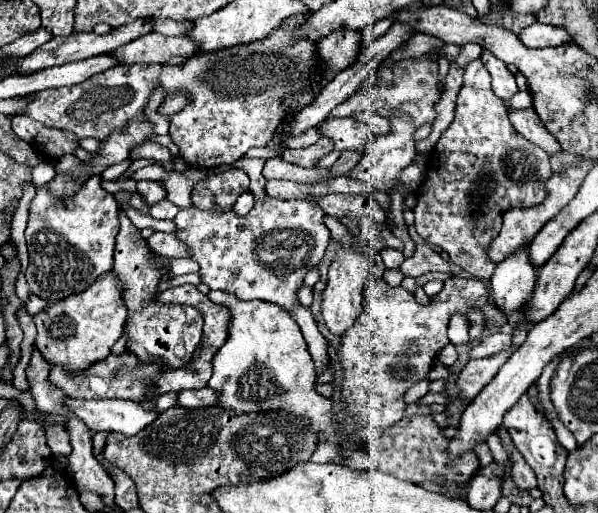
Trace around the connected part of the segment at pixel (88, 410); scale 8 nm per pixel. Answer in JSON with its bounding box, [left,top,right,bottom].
[64,397,158,435]

